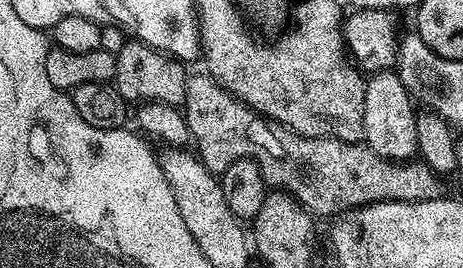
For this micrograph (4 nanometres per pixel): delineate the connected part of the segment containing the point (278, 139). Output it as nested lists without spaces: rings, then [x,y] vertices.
[[[208,73],[190,78],[183,110],[192,146],[197,146],[195,154],[208,171],[220,173],[235,161],[254,159],[270,188],[297,199],[314,217],[336,217],[369,203],[418,203],[442,194],[442,180],[427,164],[392,163],[379,157],[364,142],[344,143],[296,135],[252,111]]]

